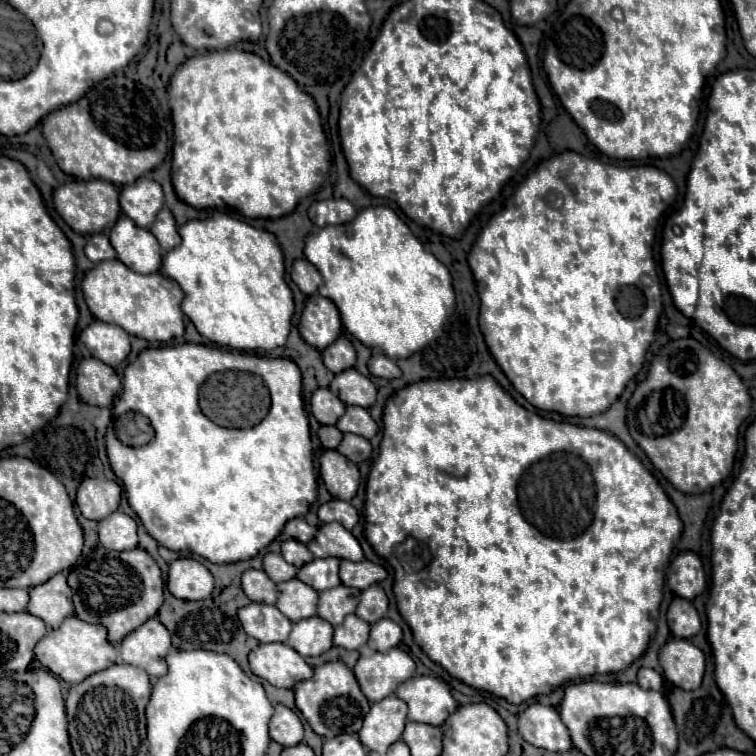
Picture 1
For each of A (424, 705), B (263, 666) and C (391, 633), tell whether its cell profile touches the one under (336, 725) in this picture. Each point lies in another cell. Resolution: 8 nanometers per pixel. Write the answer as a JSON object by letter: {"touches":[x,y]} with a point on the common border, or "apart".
{"A":"apart","B":{"touches":[303,679]},"C":"apart"}

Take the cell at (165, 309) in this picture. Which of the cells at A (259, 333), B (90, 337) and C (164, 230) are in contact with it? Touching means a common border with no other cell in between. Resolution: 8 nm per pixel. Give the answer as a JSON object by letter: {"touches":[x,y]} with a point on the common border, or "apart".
{"A":{"touches":[181,291]},"B":{"touches":[114,324]},"C":"apart"}

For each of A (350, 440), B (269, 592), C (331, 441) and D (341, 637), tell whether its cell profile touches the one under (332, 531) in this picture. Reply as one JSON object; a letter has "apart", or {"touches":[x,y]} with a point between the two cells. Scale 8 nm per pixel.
{"A":"apart","B":"apart","C":"apart","D":"apart"}

